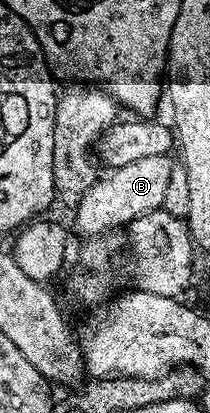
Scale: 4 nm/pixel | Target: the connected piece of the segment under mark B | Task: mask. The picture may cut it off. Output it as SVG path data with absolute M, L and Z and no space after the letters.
M154 155L139 159L139 163L127 163L127 167L102 172L72 210L74 227L85 237L97 237L120 225L121 228L128 227L139 215L162 208L173 166L174 162L169 157Z

